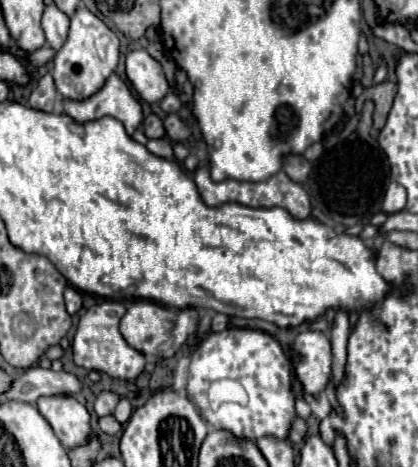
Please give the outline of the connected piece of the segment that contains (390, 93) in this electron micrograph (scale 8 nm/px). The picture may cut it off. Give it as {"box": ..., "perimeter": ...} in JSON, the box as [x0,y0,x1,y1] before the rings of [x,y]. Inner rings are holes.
{"box":[365,80,397,130],"perimeter":[[[385,80],[381,84],[375,84],[371,86],[369,90],[365,90],[367,98],[371,98],[375,102],[375,112],[373,112],[373,126],[377,130],[383,128],[385,120],[387,120],[387,114],[393,106],[393,98],[395,98],[395,92],[397,92],[397,84],[391,82],[391,80]]]}

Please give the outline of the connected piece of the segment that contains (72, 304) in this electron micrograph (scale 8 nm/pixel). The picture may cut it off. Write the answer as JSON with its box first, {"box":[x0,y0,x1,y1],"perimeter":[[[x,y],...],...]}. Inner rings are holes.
{"box":[65,286,83,314],"perimeter":[[[69,286],[69,288],[65,290],[65,304],[67,304],[67,312],[69,312],[69,314],[75,314],[75,312],[83,306],[81,292],[75,290],[73,286]]]}

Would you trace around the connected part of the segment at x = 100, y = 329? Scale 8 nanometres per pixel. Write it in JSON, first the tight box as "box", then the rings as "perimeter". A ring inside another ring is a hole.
{"box":[73,300,147,380],"perimeter":[[[105,300],[97,306],[91,306],[81,316],[75,338],[73,338],[73,358],[77,366],[105,372],[111,378],[119,378],[119,380],[133,380],[143,372],[145,362],[147,362],[145,354],[131,348],[119,332],[119,320],[123,318],[123,314],[125,314],[125,306],[121,302]]]}

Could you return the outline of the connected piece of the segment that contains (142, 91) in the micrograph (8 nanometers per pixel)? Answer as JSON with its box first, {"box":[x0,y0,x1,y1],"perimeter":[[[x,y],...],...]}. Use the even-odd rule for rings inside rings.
{"box":[125,48,169,102],"perimeter":[[[143,48],[127,54],[125,72],[131,86],[145,102],[159,102],[169,92],[169,84],[161,64]]]}

